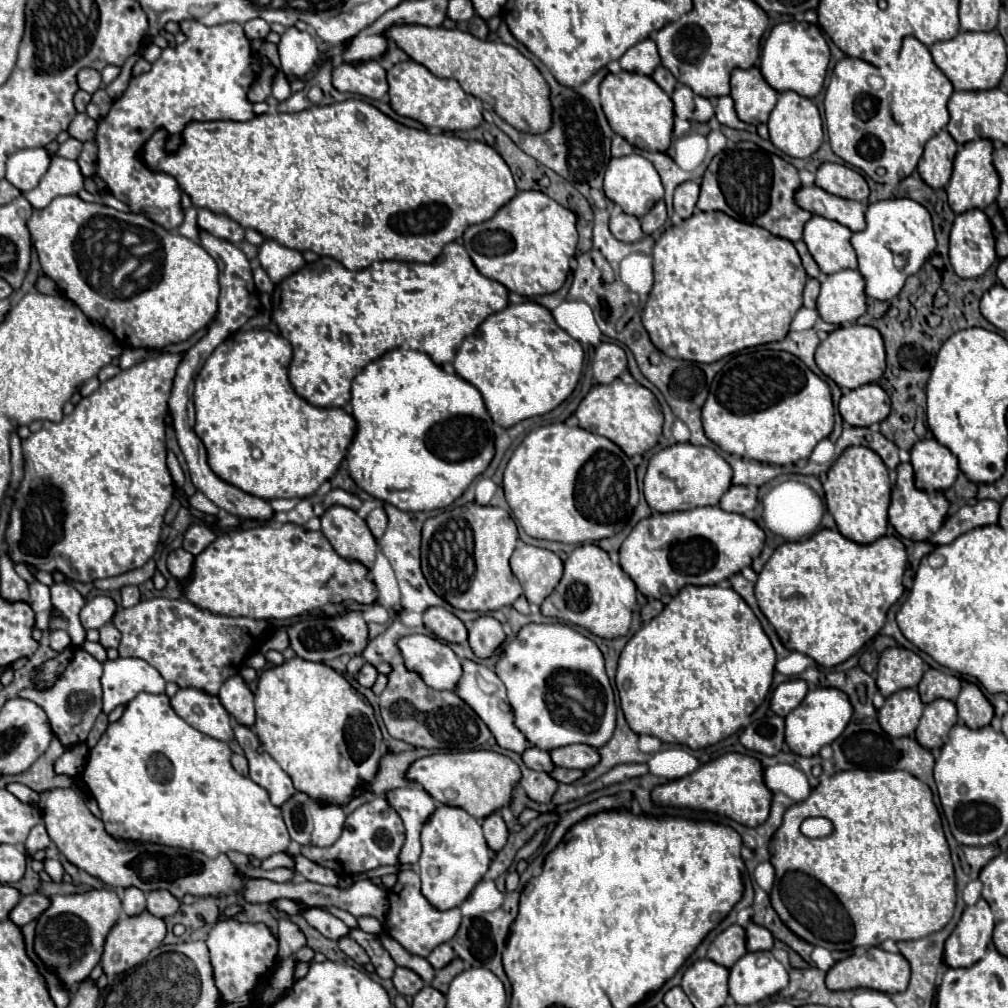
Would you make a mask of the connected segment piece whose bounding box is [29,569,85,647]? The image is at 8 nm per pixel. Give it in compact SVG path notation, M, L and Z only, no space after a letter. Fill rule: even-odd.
M29 569L31 575L49 587L51 591L51 603L67 617L69 623L69 635L73 637L73 647L79 647L85 641L85 629L79 623L79 611L85 605L85 597L67 581L55 583L53 577L41 569Z

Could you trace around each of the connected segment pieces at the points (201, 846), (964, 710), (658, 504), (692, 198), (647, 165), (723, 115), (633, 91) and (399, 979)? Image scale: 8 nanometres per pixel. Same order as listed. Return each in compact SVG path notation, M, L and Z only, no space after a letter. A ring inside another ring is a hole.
M139 693L127 703L119 721L111 723L99 743L89 751L81 773L87 793L97 801L105 829L115 839L161 843L180 849L191 849L217 857L227 851L241 851L257 859L285 851L291 843L281 809L269 801L269 793L239 775L231 765L231 749L225 741L203 735L185 723L169 705L167 695Z
M967 683L961 689L955 705L957 705L959 719L969 729L981 729L981 727L989 725L993 719L993 705L987 701L983 691L973 683Z
M675 443L651 457L647 475L644 477L643 495L649 507L659 513L719 505L721 495L731 485L731 477L733 471L729 469L729 463L721 455L717 455L711 447Z
M685 181L675 189L675 199L673 199L673 207L675 213L683 219L691 217L695 211L695 203L699 199L699 185L693 181Z
M631 153L625 157L613 157L609 161L603 189L607 199L611 199L615 205L619 205L625 213L633 217L643 217L657 201L663 199L663 185L661 185L659 173L655 171L651 161L647 161L637 153Z
M729 95L725 97L719 97L717 99L717 107L715 107L715 117L719 123L727 125L727 127L733 127L733 129L747 129L751 131L751 125L739 121L735 109L733 109L733 99Z
M621 71L617 75L609 73L601 83L601 105L611 129L627 139L633 147L659 153L665 153L669 149L675 119L673 101L651 77L627 71Z
M405 967L395 969L393 985L401 995L407 995L407 997L413 997L415 993L419 993L425 987L423 979L417 973L413 973L411 969L405 969Z

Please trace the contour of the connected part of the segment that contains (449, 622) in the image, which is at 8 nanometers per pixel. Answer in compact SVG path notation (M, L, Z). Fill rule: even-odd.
M429 607L423 613L423 623L429 631L433 631L439 639L447 643L465 643L467 641L467 629L463 621L443 607Z

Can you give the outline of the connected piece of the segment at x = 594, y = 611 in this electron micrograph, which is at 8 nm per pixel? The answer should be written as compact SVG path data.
M585 543L567 557L565 573L555 591L543 601L541 613L579 625L597 637L615 639L627 635L633 619L636 597L637 587L633 579L621 569L621 565L613 563L601 547Z

